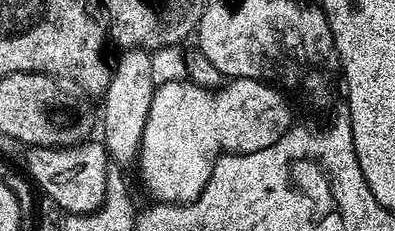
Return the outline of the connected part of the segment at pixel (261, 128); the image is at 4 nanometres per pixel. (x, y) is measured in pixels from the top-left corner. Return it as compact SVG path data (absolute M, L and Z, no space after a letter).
M236 77L225 82L219 89L200 87L191 81L167 83L157 87L138 156L140 179L156 203L193 203L206 189L212 170L221 155L258 153L274 145L286 132L292 130L292 107L284 100L285 92L275 91L268 86L272 85L259 79Z

